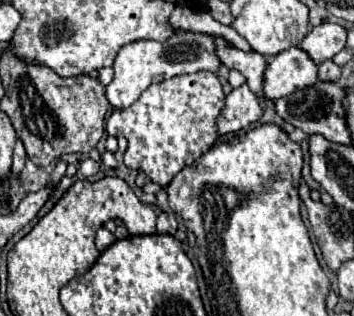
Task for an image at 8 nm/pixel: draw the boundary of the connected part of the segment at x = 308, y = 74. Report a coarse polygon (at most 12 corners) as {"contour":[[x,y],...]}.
{"contour":[[300,48],[268,62],[264,98],[276,100],[318,80]]}

